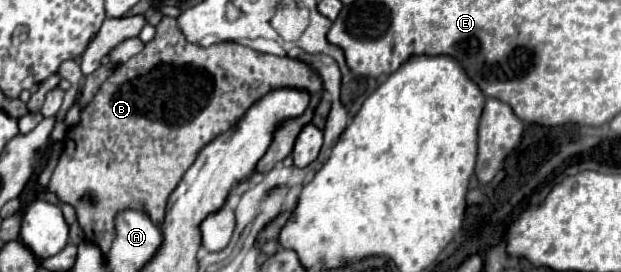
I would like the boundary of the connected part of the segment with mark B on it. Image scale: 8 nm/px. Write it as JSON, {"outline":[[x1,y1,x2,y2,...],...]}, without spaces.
{"outline":[[164,17,156,25,156,37,146,43,138,55,116,67,116,71,100,85,94,99,82,109,80,121,68,129,62,155,52,173,48,189,54,191,62,203,68,203,76,209,86,241,98,245,106,255,114,243,114,217,122,209,142,209,148,213,154,225,162,225,166,201,178,187,178,181,182,181,182,173,186,173,186,169,194,163,194,157,198,157,198,149,214,141,218,133,230,129,230,125,234,125,234,121,246,113,244,109,274,89,302,89,310,93,310,105,306,113,300,117,290,117,290,121,282,121,282,125,274,131,270,149,256,165,258,173,270,171,276,163,290,155,296,135,306,123,310,123,314,107,322,95,322,83,316,71,298,59,266,55,242,43,216,43,212,47,200,47,182,37,176,19]]}

